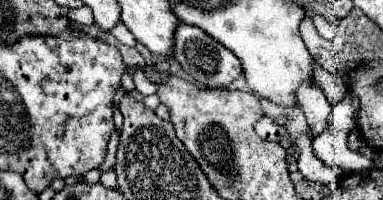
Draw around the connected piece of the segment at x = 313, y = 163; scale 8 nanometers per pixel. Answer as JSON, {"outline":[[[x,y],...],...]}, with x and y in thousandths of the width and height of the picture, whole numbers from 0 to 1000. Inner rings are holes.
{"outline":[[[812,655],[802,665],[786,665],[770,705],[775,725],[775,765],[781,765],[781,795],[775,795],[775,835],[781,855],[791,865],[796,895],[807,905],[833,905],[833,915],[880,915],[896,875],[906,875],[906,855],[896,845],[880,845],[880,835],[859,835],[849,825],[822,765],[817,765],[817,675]]]}

